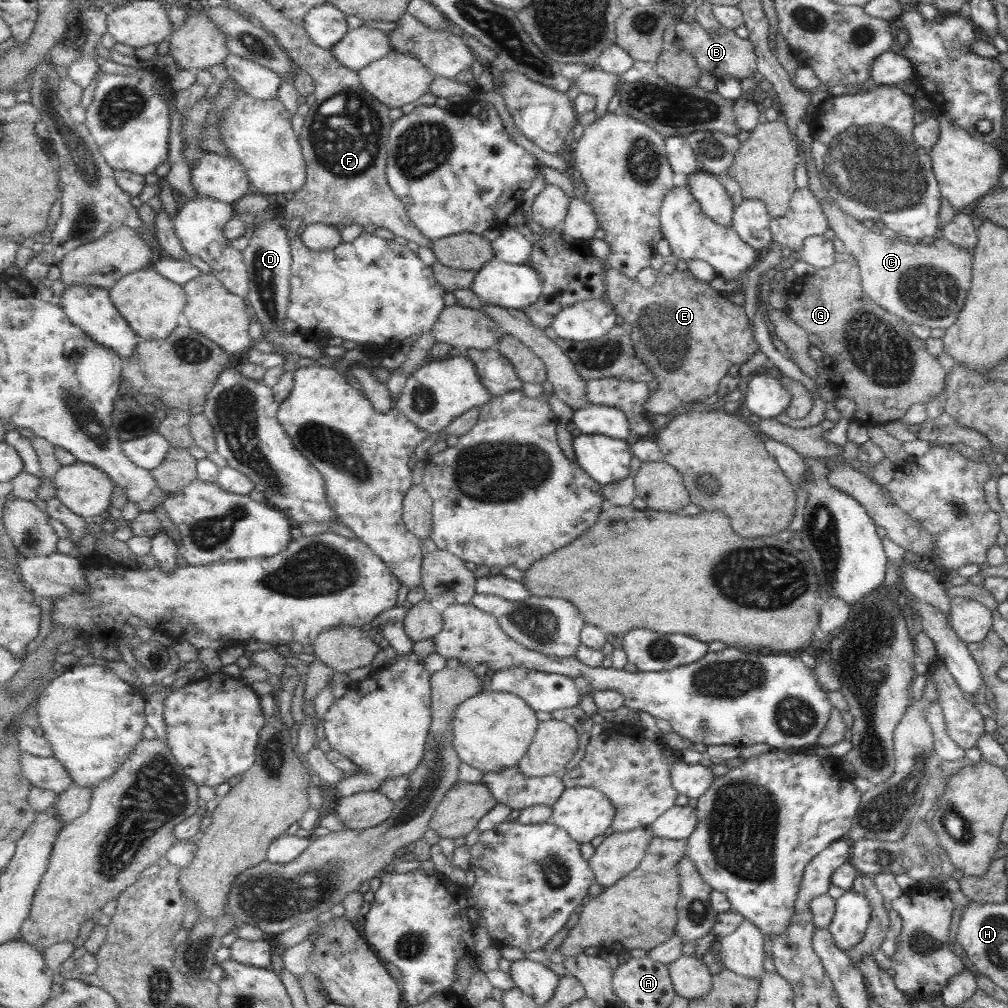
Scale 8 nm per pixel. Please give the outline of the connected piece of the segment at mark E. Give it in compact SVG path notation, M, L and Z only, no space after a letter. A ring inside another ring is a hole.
M607 266L605 282L608 285L605 299L616 313L619 314L631 327L631 343L635 354L649 366L658 383L653 389L643 411L647 416L663 414L670 416L674 409L687 403L702 403L714 394L719 384L719 378L725 376L725 370L733 364L747 362L759 345L751 336L749 320L743 312L743 306L735 306L723 298L722 291L713 290L711 283L695 279L688 269L674 271L671 274L658 275L655 286L647 287L638 280L631 280L621 270Z

